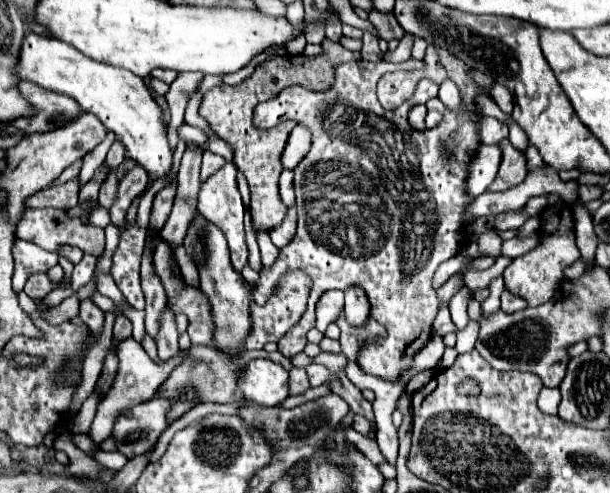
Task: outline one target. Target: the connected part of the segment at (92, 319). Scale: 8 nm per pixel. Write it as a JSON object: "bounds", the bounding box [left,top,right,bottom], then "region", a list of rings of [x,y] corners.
{"bounds":[78,300,104,334],"region":[[[82,300],[78,316],[82,316],[84,324],[88,324],[88,328],[92,328],[94,334],[102,332],[102,328],[104,328],[104,312],[92,300]]]}

